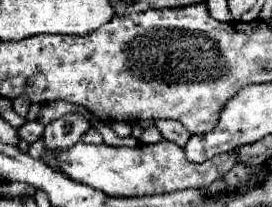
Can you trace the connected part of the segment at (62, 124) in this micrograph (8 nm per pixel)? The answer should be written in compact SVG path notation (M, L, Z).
M75 112L53 120L51 124L45 126L45 134L43 134L45 152L67 150L67 148L75 146L79 142L79 138L89 128L91 128L91 122L87 118L83 118L81 114L75 114Z

